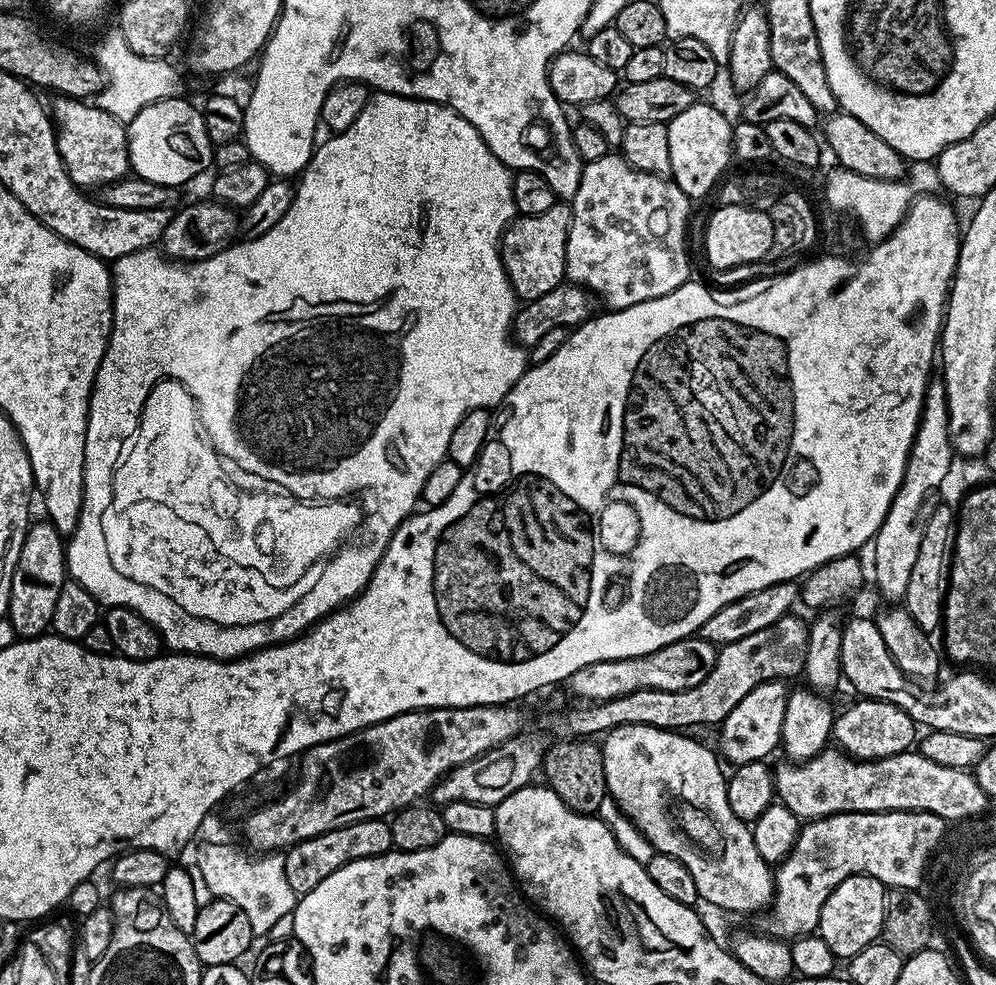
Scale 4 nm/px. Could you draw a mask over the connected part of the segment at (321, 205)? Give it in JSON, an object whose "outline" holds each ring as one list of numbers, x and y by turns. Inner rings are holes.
{"outline":[[373,91,373,92,372,92,372,93,371,93,371,95,369,95,369,97,368,97,368,101,367,101,367,102,366,102,366,106,365,106,365,108,364,108,364,109,363,109,363,110,362,110,362,114,358,114,358,118,357,118,357,119,356,119,356,121,355,121,355,122,354,122,354,123,353,123,353,124,352,124,352,125,351,125,351,126,349,126,349,127,348,127,348,129,347,129,347,130,342,130,342,131,341,131,341,132,338,132,338,133,335,133,335,134,332,134,332,135,329,135,329,136,328,136,328,137,327,137,327,138,328,138,328,139,329,139,329,140,328,140,328,141,326,141,326,142,325,142,325,144,324,144,324,145,322,145,322,144,323,144,323,143,321,143,321,144,320,144,320,145,319,145,319,147,317,147,317,148,316,148,316,149,315,149,315,151,313,151,313,154,312,154,312,157,311,157,311,158,310,158,310,162,309,162,309,163,308,163,308,165,307,165,307,166,306,166,306,167,304,167,304,170,303,170,303,172,301,172,301,173,299,173,299,176,298,176,298,181,299,181,299,180,300,180,300,185,299,185,299,184,298,184,298,183,297,183,297,184,296,184,296,185,295,185,295,188,294,188,294,191,293,191,293,193,292,193,292,201,291,201,291,202,290,202,290,210,286,210,286,214,285,214,285,215,284,215,284,216,283,216,283,217,282,217,282,219,280,219,280,221,278,221,278,223,276,223,276,224,275,224,275,225,274,225,274,226,270,226,270,230,266,230,266,234,262,234,262,235,261,235,261,236,259,236,259,237,258,237,258,238,254,238,254,239,253,239,253,240,245,240,245,241,243,241,243,242,234,242,234,243,233,243,233,244,232,244,232,245,230,245,230,247,228,247,228,248,227,248,227,249,226,249,226,250,222,250,222,251,221,251,221,252,219,252,219,253,218,253,218,254,214,254,214,255,213,255,213,256,211,256,211,257,210,257,210,258,206,258,206,259,205,259,205,260,189,260,189,261,187,261,187,262,177,262,177,261,175,261,175,260,170,260,170,259,168,259,168,257,167,257,167,256,165,256,165,255,163,255,163,254,161,254,161,253,160,253,160,252,159,252,159,251,156,251,156,250,145,250,145,251,142,251,142,252,135,252,135,253,134,253,134,254,126,254,126,255,125,255,125,256,123,256,123,257,122,257,122,259,120,259,120,260,117,260,117,261,115,261,115,263,113,263,113,264,112,264,112,265,111,265,111,268,110,268,110,271,111,271,111,274,112,274,112,333,111,333,111,334,110,334,110,338,109,338,109,339,108,339,108,345,107,345,107,346,106,346,106,350,105,350,105,351,104,351,104,357,103,357,103,358,102,358,102,362,101,362,101,363,100,363,100,365,99,365,99,366,98,366,98,374,97,374,97,375,96,375,96,381,94,381,94,383,93,383,93,384,92,384,92,397,91,397,91,398,90,398,90,399,88,399,88,421,87,421,87,422,86,422,86,458,85,458,85,459,84,459,84,497,83,497,83,498,82,498,82,506,81,506,81,507,80,507,80,517,79,517,79,518,78,518,78,522,77,522,77,523,76,523,76,528,75,528,75,529,74,529,74,531,72,531,72,534,71,534,71,536,69,536,69,537,67,537,67,540,66,540,66,572,67,572,67,575,68,575,68,576,69,576,69,577,71,577,71,579,72,579,72,580,73,580,73,581,75,581,75,583,78,583,78,584,81,584,81,585,82,585,82,587,83,587,83,588,84,588,84,589,85,589,85,590,87,590,87,592,89,592,89,593,90,593,90,595,92,595,92,596,93,596,93,598,94,598,94,599,95,599,95,600,97,600,97,602,99,602,99,604,100,604,100,605,101,605,101,606,107,606,107,607,108,607,108,608,130,608,130,609,132,609,132,611,134,611,134,612,136,612,136,613,138,613,138,614,139,614,139,616,141,616,141,617,142,617,142,618,143,618,143,619,144,619,144,621,145,621,145,622,147,622,147,623,148,623,148,624,151,624,151,625,152,625,152,627,153,627,153,628,155,628,155,630,156,630,156,632,157,632,157,633,158,633,158,635,159,635,159,636,160,636,160,639,161,639,161,641,162,641,162,644,163,644,163,647,164,647,164,648,165,648,165,649,168,649,168,650,171,650,171,651,172,651,172,652,173,652,173,653,176,653,176,654,191,654,191,655,194,655,194,656,211,656,211,657,212,657,212,659,213,659,213,660,223,660,223,661,226,661,226,660,235,660,235,659,237,659,237,658,239,658,239,657,242,657,242,656,247,656,247,655,248,655,248,653,249,653,249,652,257,652,257,650,258,650,258,649,260,649,260,648,268,648,268,647,269,647,269,646,270,646,270,645,271,645,271,644,284,644,284,643,286,643,286,641,287,641,287,640,295,640,295,639,296,639,296,637,297,637,297,636,301,636,301,634,303,634,303,632,306,632,306,631,308,631,308,629,309,629,309,628,311,628,311,627,312,627,312,625,313,625,313,624,315,624,315,623,316,623,316,621,317,621,317,620,323,620,323,619,324,619,324,618,325,618,325,616,328,616,328,615,329,615,329,613,331,613,331,612,334,612,334,611,336,611,336,610,337,610,337,608,339,608,339,607,341,607,341,606,343,606,343,605,345,605,345,604,347,604,347,603,348,603,348,601,350,601,350,600,353,600,353,598,354,598,354,597,355,597,355,596,359,596,359,595,360,595,360,593,361,593,361,592,363,592,363,591,364,591,364,588,365,588,365,587,366,587,366,586,367,586,367,585,368,585,368,583,369,583,369,582,370,582,370,578,371,578,371,577,372,577,372,575,373,575,373,574,374,574,374,570,375,570,375,569,376,569,376,567,377,567,377,566,378,566,378,562,379,562,379,561,380,561,380,558,381,558,381,554,383,554,383,553,384,553,384,550,385,550,385,546,386,546,386,545,388,545,388,542,389,542,389,540,390,540,390,538,391,538,391,537,392,537,392,536,393,536,393,534,394,534,394,533,395,533,395,532,396,532,396,527,398,527,398,526,399,526,399,525,400,525,400,523,402,523,402,522,403,522,403,521,404,521,404,520,406,520,406,519,408,519,408,517,409,517,409,516,411,516,411,515,413,515,413,513,415,513,415,512,416,512,416,511,417,511,417,508,418,508,418,505,419,505,419,504,420,504,420,503,421,503,421,500,422,500,422,497,423,497,423,495,424,495,424,487,425,487,425,486,426,486,426,478,430,478,430,474,431,474,431,473,432,473,432,472,433,472,433,471,434,471,434,469,435,469,435,468,437,468,437,467,438,467,438,466,439,466,439,465,440,465,440,464,443,464,443,463,445,463,445,460,446,460,446,457,447,457,447,455,448,455,448,447,449,447,449,446,450,446,450,434,454,434,454,426,458,426,458,422,462,422,462,418,463,418,463,417,464,417,464,415,466,415,466,414,467,414,467,413,468,413,468,412,469,412,469,411,470,411,470,410,478,410,478,409,479,409,479,408,487,408,487,409,489,409,489,410,492,410,492,409,495,409,495,408,496,408,496,407,497,407,497,405,499,405,499,404,500,404,500,403,501,403,501,401,503,401,503,398,504,398,504,395,506,395,506,394,507,394,507,392,508,392,508,391,510,391,510,390,511,390,511,388,513,388,513,387,514,387,514,385,515,385,515,384,516,384,516,383,518,383,518,381,520,381,520,379,521,379,521,378,522,378,522,374,523,374,523,373,524,373,524,372,525,372,525,370,526,370,526,369,527,369,527,368,528,368,528,367,529,367,529,364,530,364,530,356,529,356,529,353,528,353,528,352,527,352,527,351,525,351,525,349,523,349,523,348,521,348,521,347,520,347,520,345,519,345,519,344,517,344,517,343,516,343,516,341,515,341,515,339,514,339,514,337,513,337,513,335,512,335,512,320,513,320,513,318,514,318,514,317,515,317,515,316,516,316,516,310,517,310,517,307,518,307,518,297,517,297,517,295,516,295,516,292,515,292,515,290,513,290,513,289,512,289,512,283,511,283,511,282,510,282,510,281,508,281,508,275,507,275,507,274,506,274,506,270,505,270,505,269,504,269,504,263,503,263,503,262,502,262,502,258,501,258,501,257,500,257,500,239,501,239,501,238,503,238,503,236,504,236,504,231,506,231,506,229,507,229,507,228,508,228,508,226,509,226,509,224,511,224,511,223,512,223,512,221,513,221,513,219,514,219,514,217,515,217,515,216,516,216,516,215,517,215,517,211,516,211,516,203,515,203,515,202,514,202,514,186,513,186,513,185,512,185,512,178,513,178,513,175,514,175,514,172,513,172,513,169,511,169,511,168,509,168,509,167,508,167,508,165,506,165,506,164,503,164,503,162,502,162,502,161,500,161,500,160,499,160,499,158,498,158,498,157,497,157,497,156,496,156,496,155,495,155,495,154,493,154,493,153,492,153,492,151,491,151,491,150,490,150,490,146,489,146,489,145,488,145,488,143,486,143,486,142,485,142,485,140,484,140,484,139,483,139,483,138,482,138,482,134,478,134,478,130,474,130,474,126,473,126,473,125,472,125,472,124,471,124,471,123,470,123,470,122,466,122,466,118,462,118,462,117,461,117,461,116,459,116,459,114,457,114,457,112,456,112,456,111,454,111,454,109,453,109,453,108,450,108,450,107,448,107,448,105,446,105,446,104,436,104,436,103,435,103,435,102,434,102,434,101,432,101,432,100,416,100,416,99,415,99,415,98,413,98,413,96,399,96,399,95,398,95,398,94,394,94,394,93,393,93,393,92,377,92,377,91],[164,372,165,372,165,374,166,374,166,375,168,375,168,376,173,376,173,378,174,378,174,379,176,379,176,380,177,380,177,381,176,381,176,380,160,380,160,379,162,379,162,378,163,378,163,376,164,376],[199,428,205,428,205,429,206,429,206,430,210,430,210,431,212,431,212,433,213,433,213,434,214,434,214,439,216,439,216,444,220,444,220,448,224,448,224,452,228,452,228,456,233,456,233,457,234,457,234,458,233,458,233,459,232,459,232,488,228,488,228,484,224,484,224,480,220,480,220,468,216,468,216,460,212,460,212,452,208,452,208,448,204,448,204,444,200,444,200,436,196,436,196,432,197,432,197,431,198,431,198,430,199,430],[131,436,132,436,132,448,128,448,128,449,126,449,126,450,125,450,125,452,124,452,124,443,126,443,126,442,127,442,127,440,128,440,128,439,130,439,130,438,131,438],[361,487,364,487,364,490,366,490,366,492,364,492,364,494,371,494,371,496,372,496,372,505,373,505,373,506,374,506,374,511,373,511,373,516,372,516,372,520,370,520,370,521,369,521,369,525,370,525,370,527,371,527,371,528,372,528,372,529,373,529,373,530,374,530,374,547,373,547,373,549,359,549,359,550,353,550,353,551,349,551,349,552,343,552,343,553,342,553,342,554,341,554,341,555,340,555,340,556,339,556,339,558,336,558,336,559,335,559,335,563,333,563,333,564,331,564,331,566,329,566,329,567,327,567,327,568,325,568,325,569,322,569,322,570,321,570,321,576,322,576,322,579,321,579,321,580,320,580,320,583,319,583,319,584,318,584,318,585,316,585,316,589,314,589,314,590,313,590,313,592,311,592,311,593,310,593,310,594,309,594,309,589,310,589,310,584,312,584,312,582,310,582,310,572,308,572,308,570,310,570,310,564,312,564,312,562,313,562,313,560,316,560,316,557,319,557,319,558,321,558,321,559,323,559,323,558,324,558,324,556,323,556,323,555,324,555,324,553,326,553,326,552,327,552,327,551,328,551,328,549,329,549,329,548,332,548,332,545,335,545,335,546,337,546,337,542,336,542,336,540,339,540,339,538,340,538,340,536,342,536,342,535,344,535,344,532,345,532,345,531,347,531,347,529,348,529,348,527,351,527,351,525,352,525,352,523,355,523,355,520,356,520,356,516,358,516,358,508,360,508,360,506,362,506,362,504,360,504,360,496,356,496,356,494,360,494,360,488,361,488],[180,580,188,580,188,582,184,582,184,584,186,584,186,586,188,586,188,588,192,588,192,590,186,590,186,594,192,594,192,600,200,600,200,598,198,598,198,596,196,596,196,594,198,594,198,590,200,590,200,594,202,594,202,592,204,592,204,596,212,596,212,594,216,594,216,602,230,602,230,606,232,606,232,620,233,620,233,622,235,622,235,623,236,623,236,626,222,626,222,625,221,625,221,624,220,624,220,608,216,608,216,612,212,612,212,608,208,608,208,612,204,612,204,618,200,618,200,612,196,612,196,608,192,608,192,614,186,614,186,610,182,610,182,606,178,606,178,605,177,605,177,604,176,604,176,603,175,603,175,602,174,602,174,597,172,597,172,586,174,586,174,584,182,584,182,582,180,582]]}

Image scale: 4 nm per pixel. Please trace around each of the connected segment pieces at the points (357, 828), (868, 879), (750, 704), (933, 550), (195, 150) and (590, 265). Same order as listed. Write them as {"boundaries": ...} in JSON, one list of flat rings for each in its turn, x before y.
{"boundaries":[[[384,818,359,820,353,824,318,834,314,838,304,840,301,844,293,844,283,853,286,879,290,882,290,887,296,892,297,897,302,897,310,890,314,890,314,886,318,886,322,878,330,878,334,870,355,860,384,856,390,851,393,851,391,823]],[[855,875,846,878,826,898,820,911,818,935,830,946,833,957,851,958,858,950,877,943,884,931,886,886,873,876]],[[771,680,756,686,746,694,734,710,720,725,720,748,723,759,731,765,745,765,748,762,765,761,768,754,781,745,782,721,786,714,789,685,783,680]],[[944,502,937,503,935,510,922,530,922,546,918,546,918,562,910,570,910,586,906,586,902,604,918,622,923,632,932,634,941,627,944,619,944,599,948,597,948,579,952,573,952,556,956,552,957,513]],[[182,96,164,98,146,105,131,122,127,123,129,167,135,175,159,185,181,187,208,166,211,167,214,160,214,146,206,134,204,115,197,105,194,107,184,99]],[[622,154,587,161,578,182,578,194,570,202,572,221,566,242,565,277,573,284,583,284,593,297,601,296,612,310,638,306,638,302,662,298,678,290,678,286,690,280,688,248,684,245,688,204,690,198,675,180,638,170]]]}

